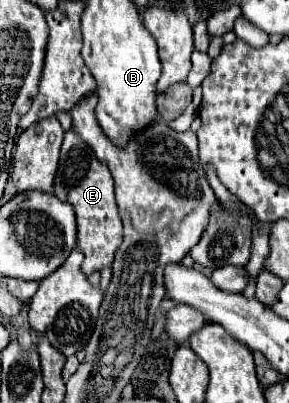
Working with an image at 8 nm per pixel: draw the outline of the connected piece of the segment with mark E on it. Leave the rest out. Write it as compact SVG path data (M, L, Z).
M75 130L65 132L53 192L63 202L69 202L77 214L77 248L85 254L81 270L85 274L91 274L95 270L101 270L103 266L111 266L115 250L121 244L123 236L121 218L113 194L113 178L107 166L97 160L93 150L81 140L81 136L77 136Z

